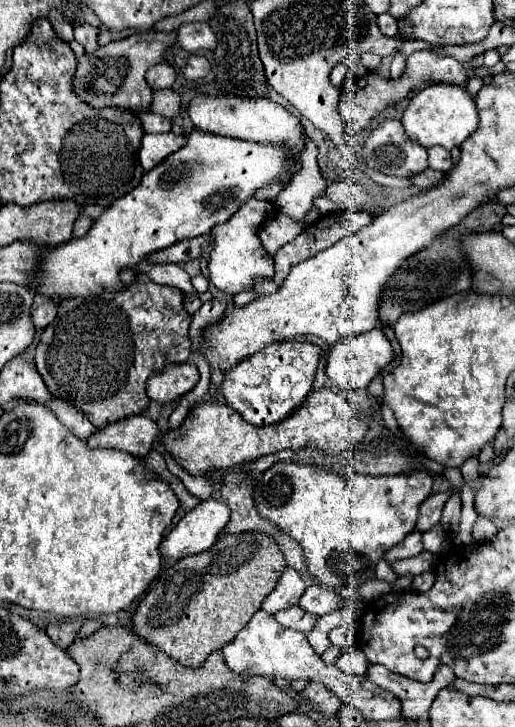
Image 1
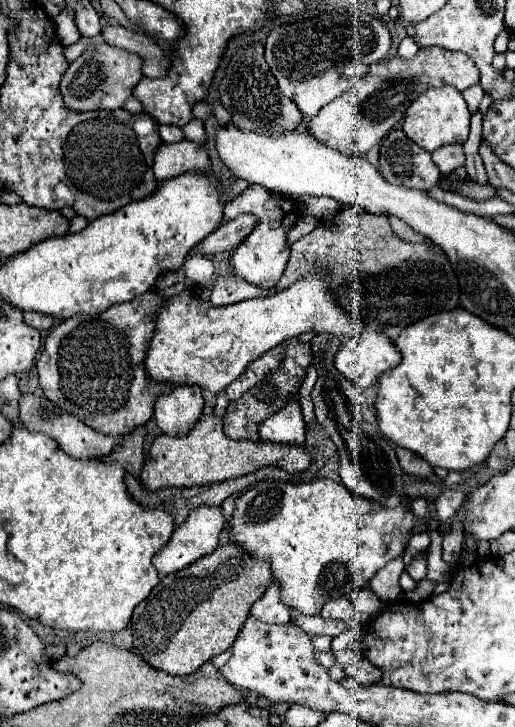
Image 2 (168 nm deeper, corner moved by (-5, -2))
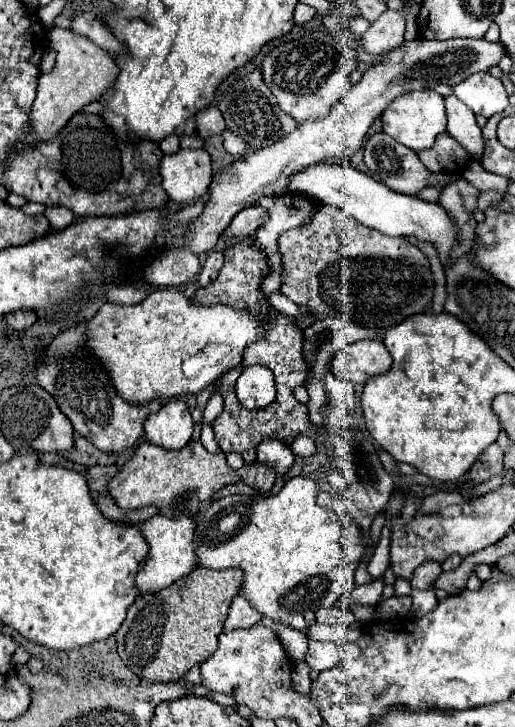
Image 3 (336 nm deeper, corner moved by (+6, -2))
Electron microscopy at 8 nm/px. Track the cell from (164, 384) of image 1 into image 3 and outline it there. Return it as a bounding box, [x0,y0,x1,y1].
[144,400,192,450]

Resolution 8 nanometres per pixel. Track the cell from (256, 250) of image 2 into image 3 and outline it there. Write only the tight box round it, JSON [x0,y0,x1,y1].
[256,194,320,294]

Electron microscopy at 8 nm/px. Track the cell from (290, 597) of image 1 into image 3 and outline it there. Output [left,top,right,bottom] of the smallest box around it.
[224,594,262,632]

